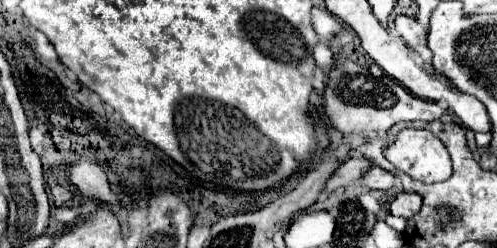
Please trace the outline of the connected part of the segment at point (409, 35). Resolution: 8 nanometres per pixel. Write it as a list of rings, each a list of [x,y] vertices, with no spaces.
[[[397,16],[397,20],[395,20],[395,26],[397,26],[397,32],[401,34],[401,38],[405,40],[405,44],[409,46],[409,48],[413,48],[413,50],[417,50],[417,46],[421,46],[423,44],[423,28],[421,28],[421,24],[415,20],[415,18],[409,18],[409,16]]]

